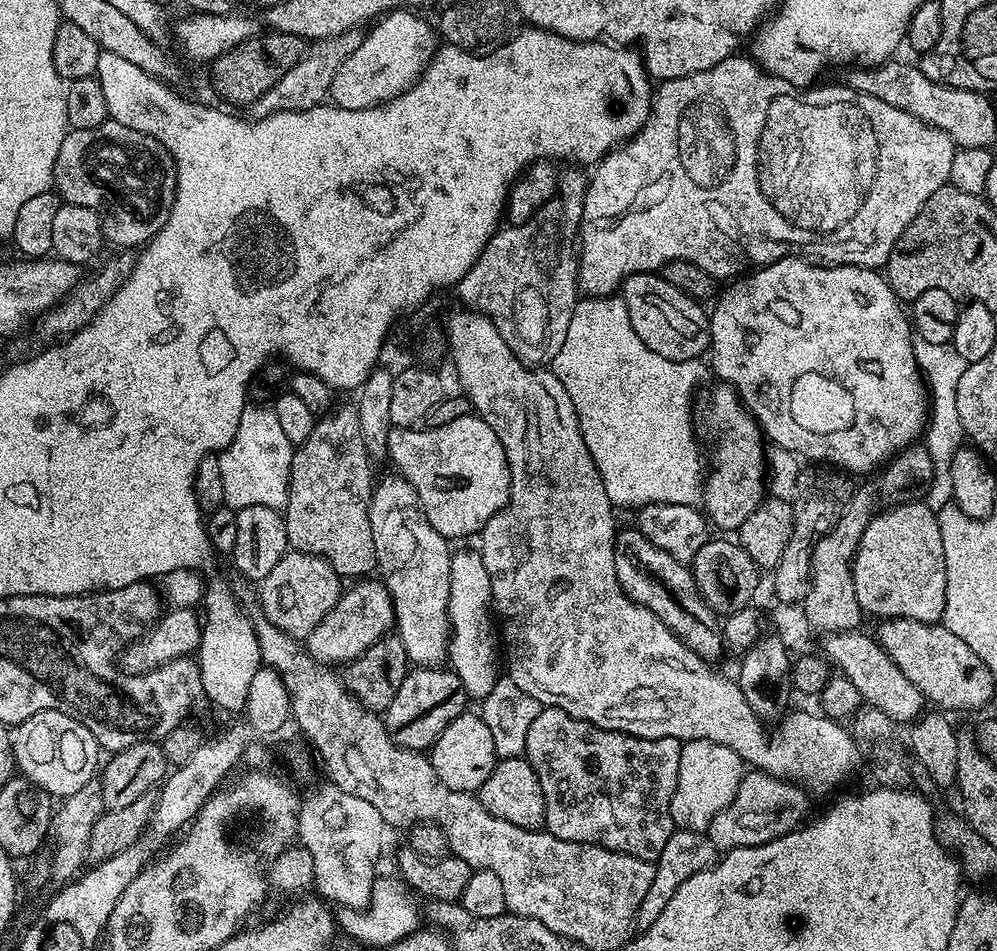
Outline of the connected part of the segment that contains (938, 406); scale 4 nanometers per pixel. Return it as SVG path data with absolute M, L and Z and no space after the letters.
M928 342L928 346L924 348L930 354L926 364L928 372L926 374L926 370L920 370L920 375L923 376L928 389L930 407L922 443L928 449L930 460L934 462L934 478L928 487L926 503L929 510L939 513L940 509L953 503L954 482L951 481L951 462L960 448L965 447L966 444L962 418L958 418L958 382L962 374L966 374L969 364L962 358L962 354L958 354L958 350L952 348L951 344Z

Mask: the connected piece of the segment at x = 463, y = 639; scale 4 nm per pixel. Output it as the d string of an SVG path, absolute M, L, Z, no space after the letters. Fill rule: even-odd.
M453 551L450 562L450 598L448 599L448 660L456 671L466 694L476 702L483 702L502 679L502 668L496 665L498 632L492 629L494 605L490 590L490 574L486 574L486 562L482 562L479 551Z

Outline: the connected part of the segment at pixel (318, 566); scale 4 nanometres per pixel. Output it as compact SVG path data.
M289 550L278 562L278 566L274 566L274 570L270 570L270 574L266 574L266 578L259 581L260 604L264 607L263 615L287 636L307 638L339 602L342 593L342 585L340 586L340 584L342 584L342 578L334 570L334 566L330 566L330 562L326 562L322 557L314 554Z

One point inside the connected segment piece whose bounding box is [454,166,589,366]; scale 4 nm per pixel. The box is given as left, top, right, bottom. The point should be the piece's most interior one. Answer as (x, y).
(526, 280)

